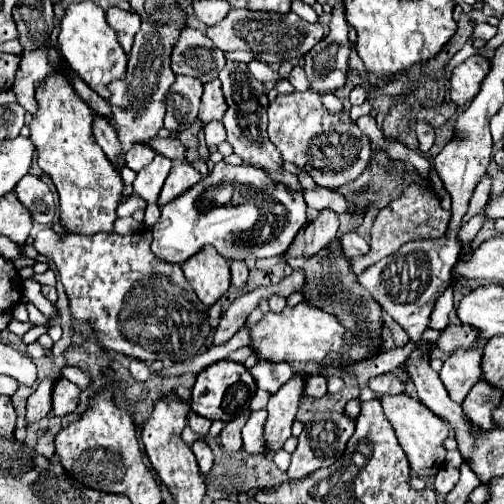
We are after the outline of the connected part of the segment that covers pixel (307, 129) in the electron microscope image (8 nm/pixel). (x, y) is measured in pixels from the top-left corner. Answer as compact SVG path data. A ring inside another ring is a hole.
M290 93L278 95L268 107L268 135L278 147L284 161L296 163L306 169L308 175L320 187L338 189L344 183L354 181L370 161L368 137L350 121L350 115L330 113L318 93Z

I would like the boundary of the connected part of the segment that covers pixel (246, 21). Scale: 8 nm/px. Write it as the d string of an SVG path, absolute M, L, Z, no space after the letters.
M232 9L224 21L206 29L206 35L214 41L220 51L250 51L254 59L272 63L296 63L302 59L324 35L320 23L308 23L300 19L296 13L264 13L264 11L248 11L248 9Z

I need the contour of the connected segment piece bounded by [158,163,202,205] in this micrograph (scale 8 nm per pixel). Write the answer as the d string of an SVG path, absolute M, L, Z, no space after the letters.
M178 163L172 167L164 187L162 187L162 193L160 193L160 199L158 199L158 205L166 205L168 201L176 199L180 193L188 191L192 185L196 185L198 181L202 179L202 173L198 169L194 169L190 163Z

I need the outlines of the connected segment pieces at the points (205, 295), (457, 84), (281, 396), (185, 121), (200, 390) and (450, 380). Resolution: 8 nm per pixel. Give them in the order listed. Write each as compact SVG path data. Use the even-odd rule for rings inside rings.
M206 247L202 253L190 257L182 265L182 271L206 307L212 307L230 287L228 261L214 247Z
M484 55L468 57L464 63L460 63L454 69L452 79L450 79L450 85L452 85L450 95L458 107L468 105L476 97L486 77L486 71L490 71L490 59Z
M294 375L286 385L274 393L266 405L266 457L274 455L282 449L284 441L292 435L290 427L298 411L298 403L302 397L302 375Z
M176 75L174 85L166 97L164 127L170 131L184 131L196 121L198 103L202 95L202 83L194 77Z
M216 361L210 367L206 367L202 373L198 373L196 383L192 387L190 407L194 413L210 419L210 421L232 421L234 417L246 413L250 409L250 399L254 397L256 383L254 377L248 373L248 369L242 363L234 361Z
M480 347L458 349L454 355L450 355L444 361L440 369L440 377L442 377L442 383L446 385L446 391L450 393L450 397L454 397L454 401L458 401L458 405L462 405L472 385L480 379L482 375L480 361L482 361Z

